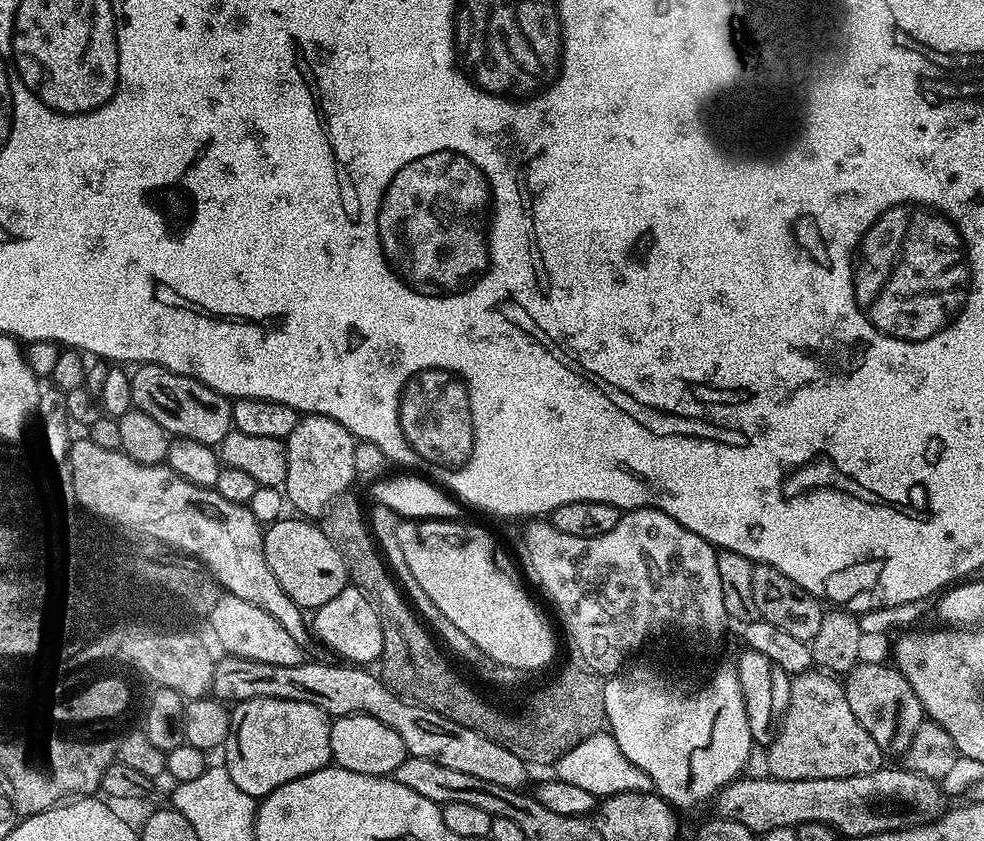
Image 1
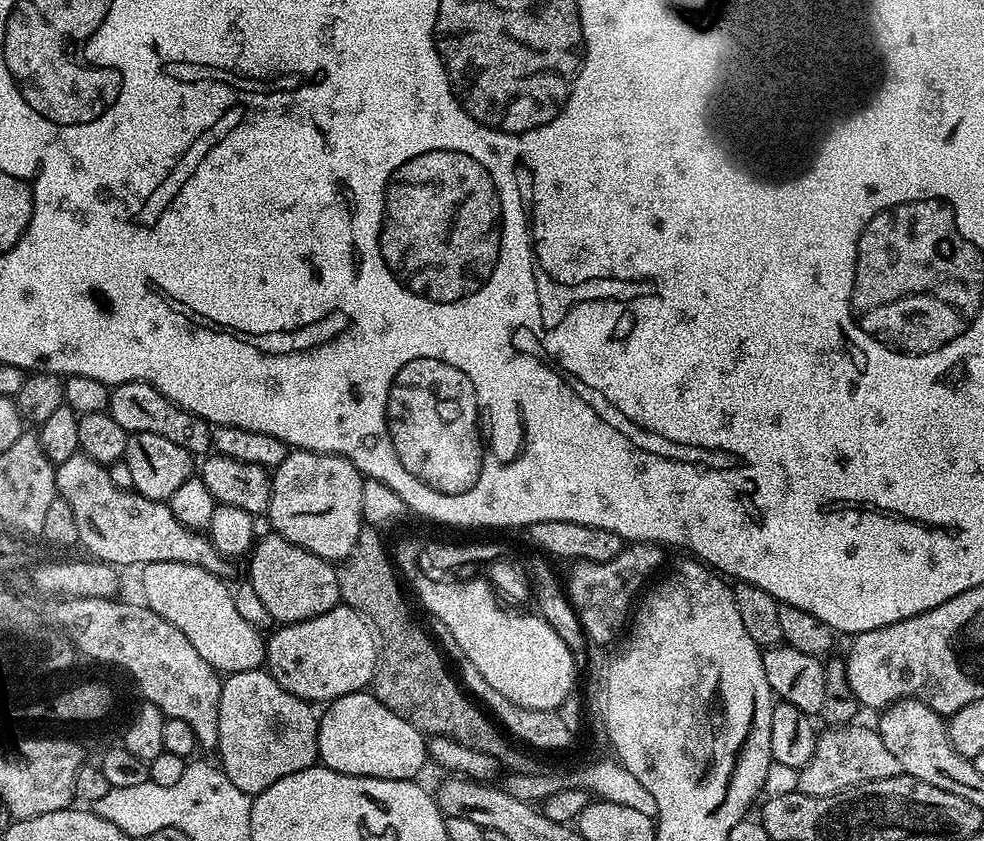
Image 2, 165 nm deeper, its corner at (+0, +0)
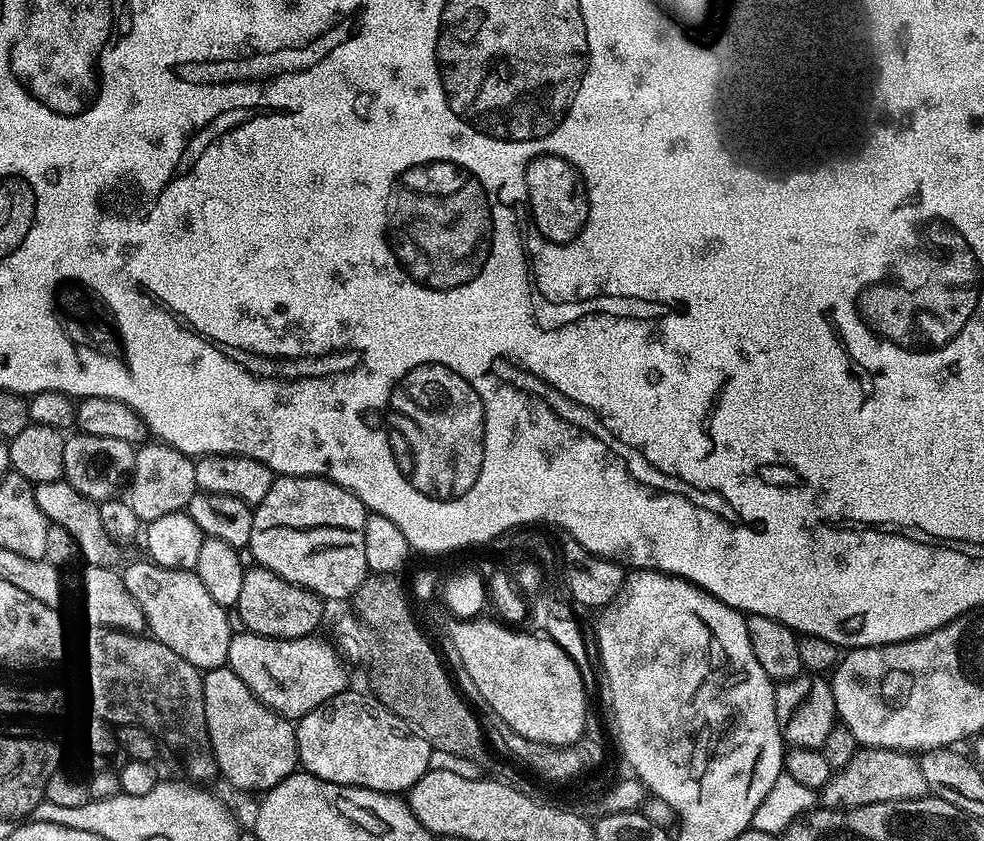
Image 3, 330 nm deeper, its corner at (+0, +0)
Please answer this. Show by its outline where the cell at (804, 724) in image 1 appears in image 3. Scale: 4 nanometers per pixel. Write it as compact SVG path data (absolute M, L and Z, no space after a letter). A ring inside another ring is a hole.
M861 747L844 768L833 771L826 786L819 789L818 800L826 808L857 808L870 806L874 802L902 802L929 795L930 789L926 782L926 774L922 774L922 766L915 755L907 752L895 752L889 748Z

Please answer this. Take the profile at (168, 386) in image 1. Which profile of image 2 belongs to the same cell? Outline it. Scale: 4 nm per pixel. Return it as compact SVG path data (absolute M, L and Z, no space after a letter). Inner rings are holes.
M144 380L115 385L108 394L107 413L129 434L133 432L162 434L162 438L178 442L178 446L193 454L204 454L212 448L212 428L208 421L182 410L174 402L170 402L170 398L166 398L157 388L150 386Z

